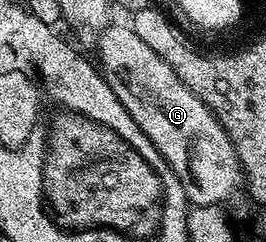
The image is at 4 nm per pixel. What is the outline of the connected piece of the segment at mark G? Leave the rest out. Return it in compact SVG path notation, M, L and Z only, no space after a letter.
M116 26L100 36L98 69L114 96L130 112L134 124L158 148L161 156L184 183L184 191L193 207L220 206L242 190L244 171L232 146L230 136L201 98L194 96L186 84L127 26Z

